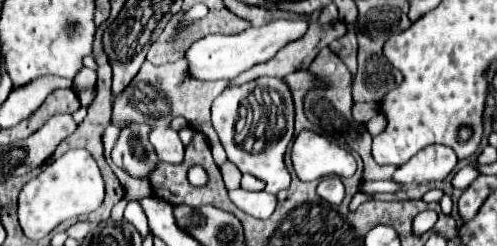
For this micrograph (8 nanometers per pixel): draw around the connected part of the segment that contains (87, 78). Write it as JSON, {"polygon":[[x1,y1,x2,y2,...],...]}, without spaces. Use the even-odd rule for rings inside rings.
{"polygon":[[83,67,74,79,74,91,78,94,86,89,94,88,96,85,97,74,94,70]]}

